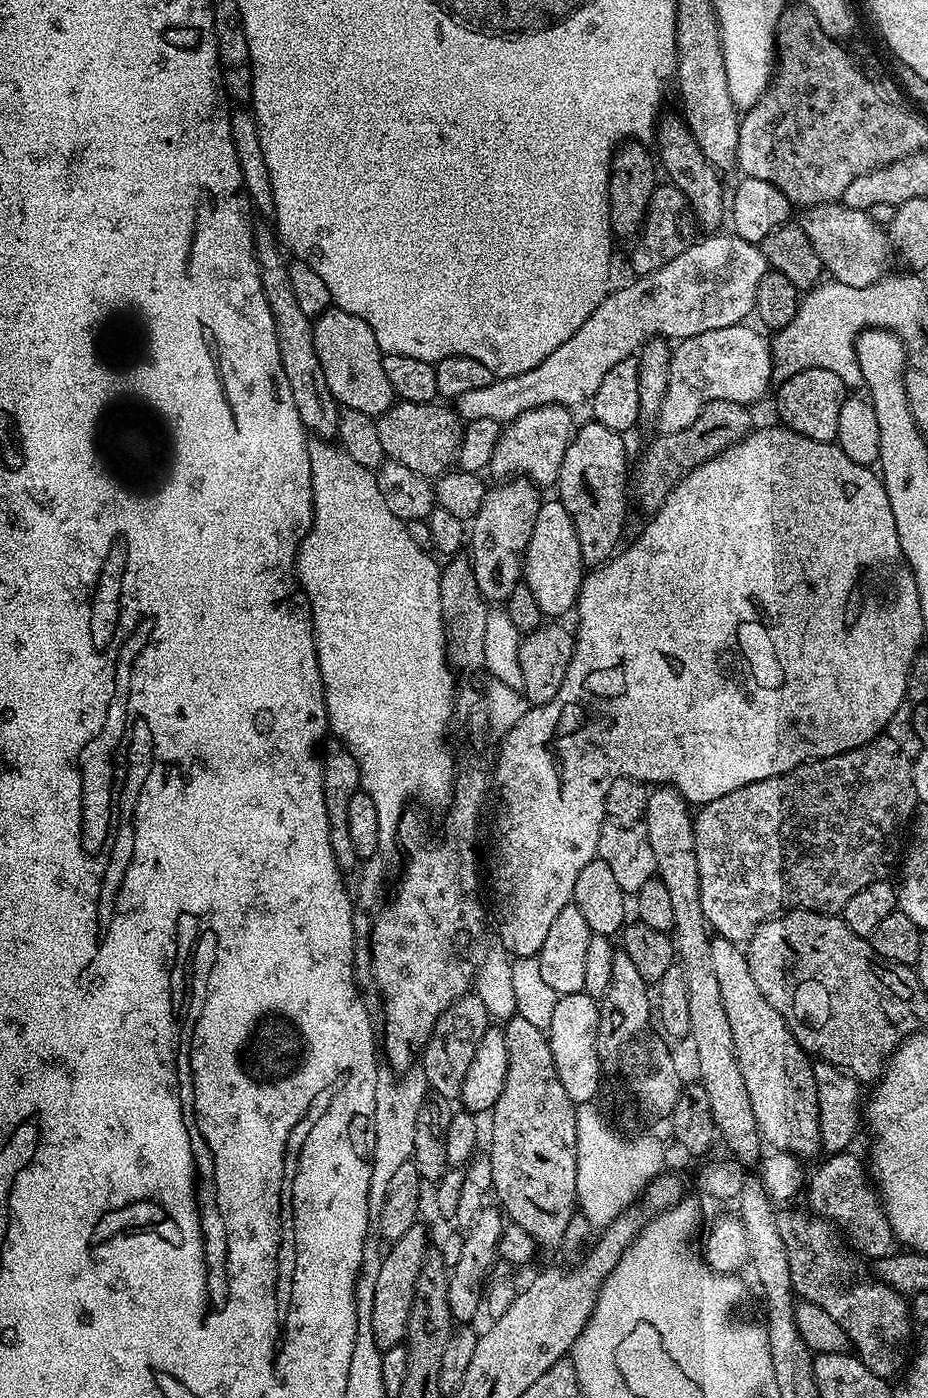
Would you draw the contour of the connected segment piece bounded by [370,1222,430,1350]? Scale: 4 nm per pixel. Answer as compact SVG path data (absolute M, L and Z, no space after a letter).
M416 1223L402 1234L402 1238L391 1241L382 1256L382 1271L374 1289L374 1310L370 1314L370 1330L374 1330L374 1342L383 1350L404 1344L410 1322L410 1306L414 1302L414 1286L422 1270L422 1262L428 1256L428 1232L423 1223Z

